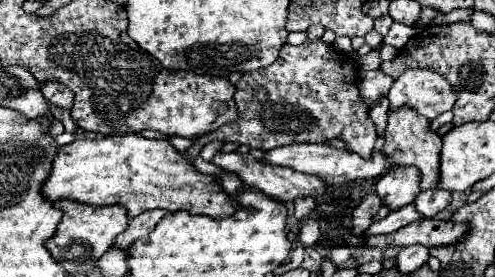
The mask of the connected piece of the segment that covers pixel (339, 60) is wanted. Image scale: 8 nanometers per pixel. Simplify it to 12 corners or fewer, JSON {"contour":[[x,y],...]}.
{"contour":[[321,39],[283,45],[241,75],[237,119],[197,137],[269,151],[377,135],[353,57]]}

